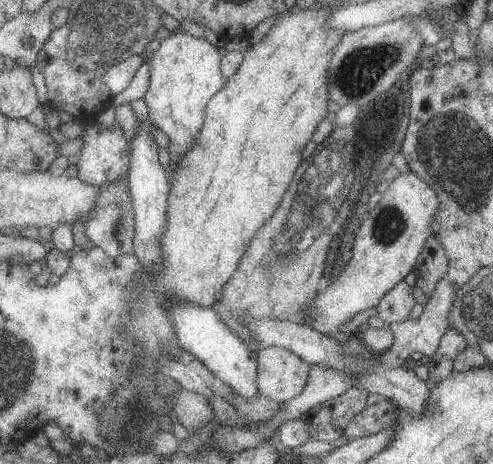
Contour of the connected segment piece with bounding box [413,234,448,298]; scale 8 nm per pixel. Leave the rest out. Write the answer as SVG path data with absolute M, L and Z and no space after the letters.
M430 234L419 251L413 268L415 284L426 297L429 298L435 283L445 274L447 263L448 258L440 242L433 234Z

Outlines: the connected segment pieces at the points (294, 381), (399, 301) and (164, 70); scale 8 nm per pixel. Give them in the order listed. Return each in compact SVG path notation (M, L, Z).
M261 347L256 353L256 383L261 397L284 403L304 389L310 364L283 347Z
M399 281L377 303L378 317L389 325L401 322L409 318L409 312L415 303L410 286L405 281Z
M188 32L171 33L161 40L159 48L153 52L153 58L147 60L150 77L143 96L147 120L161 130L168 140L165 148L171 172L178 167L184 153L195 144L207 102L225 84L226 78L220 71L222 56L217 49L205 39L197 39Z

